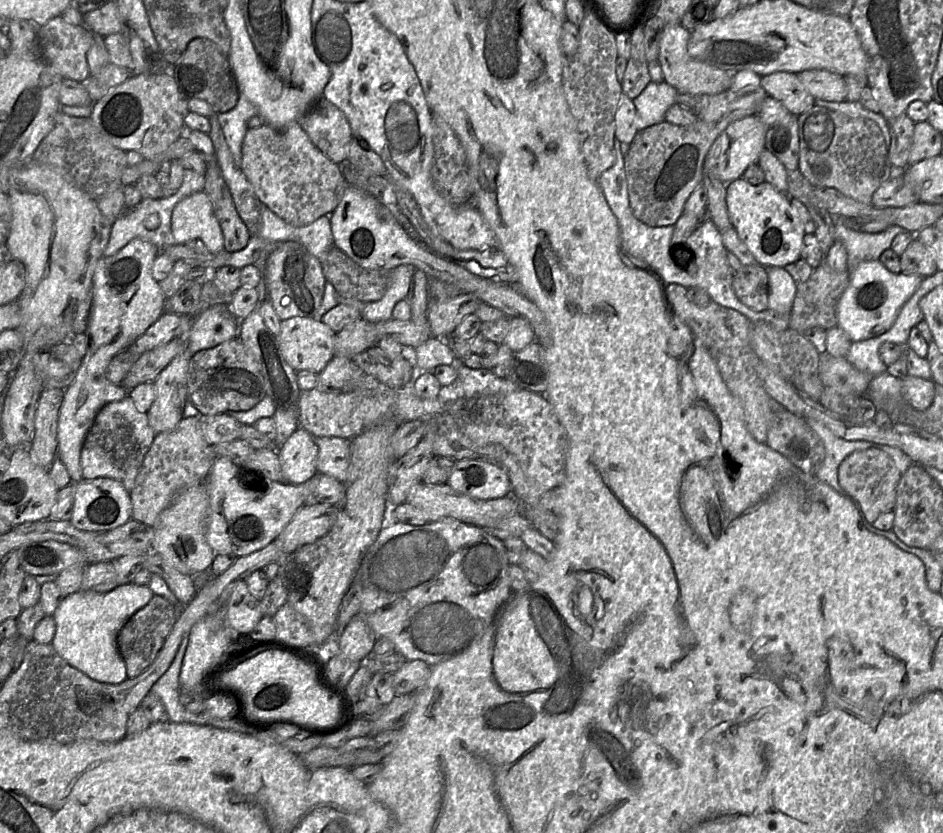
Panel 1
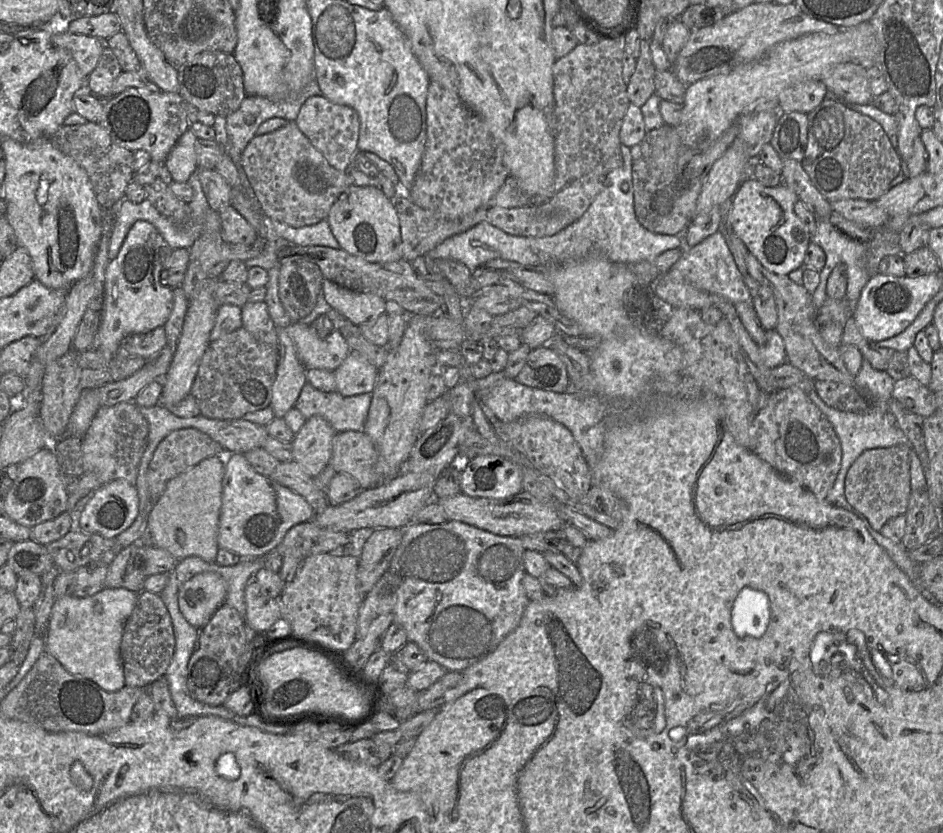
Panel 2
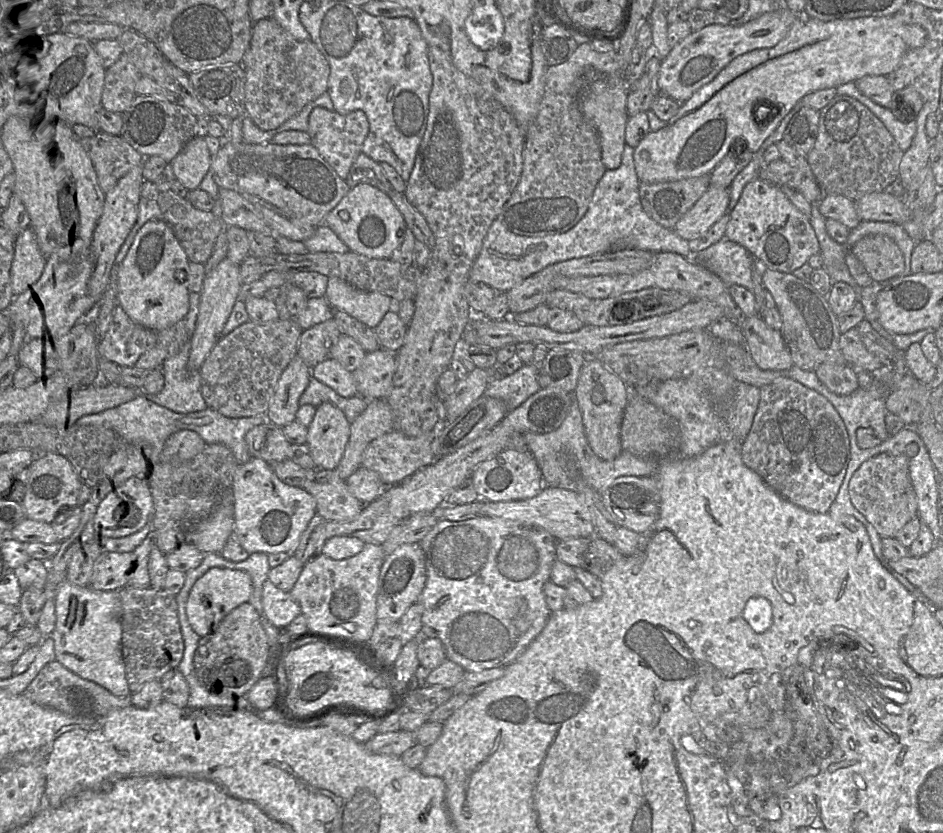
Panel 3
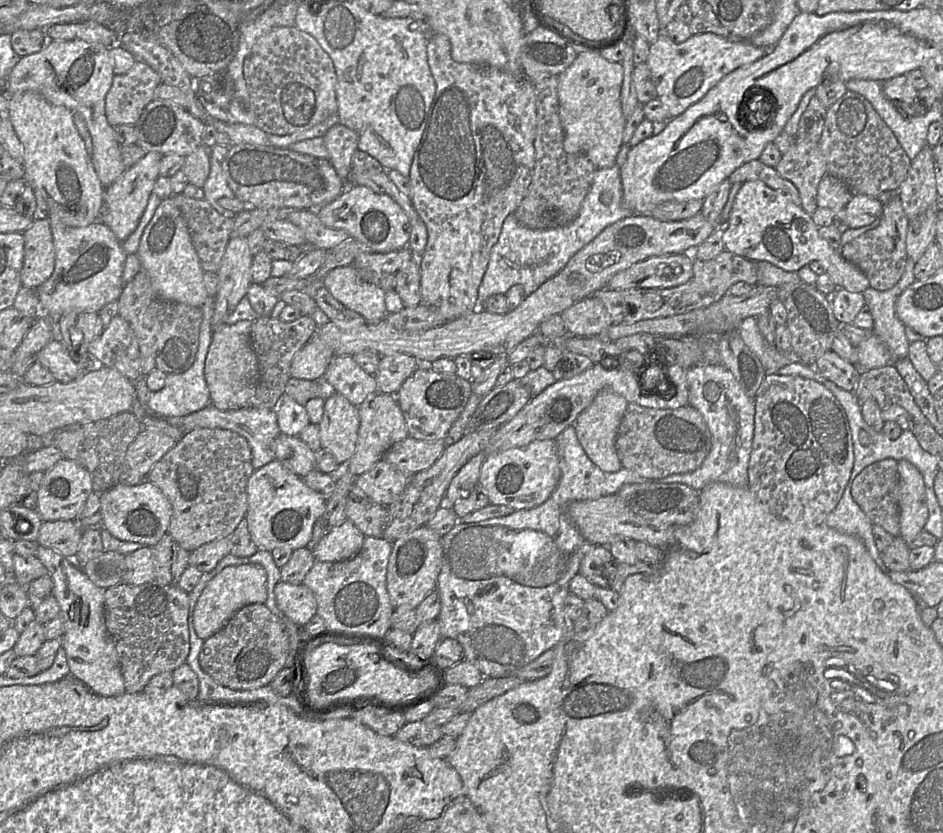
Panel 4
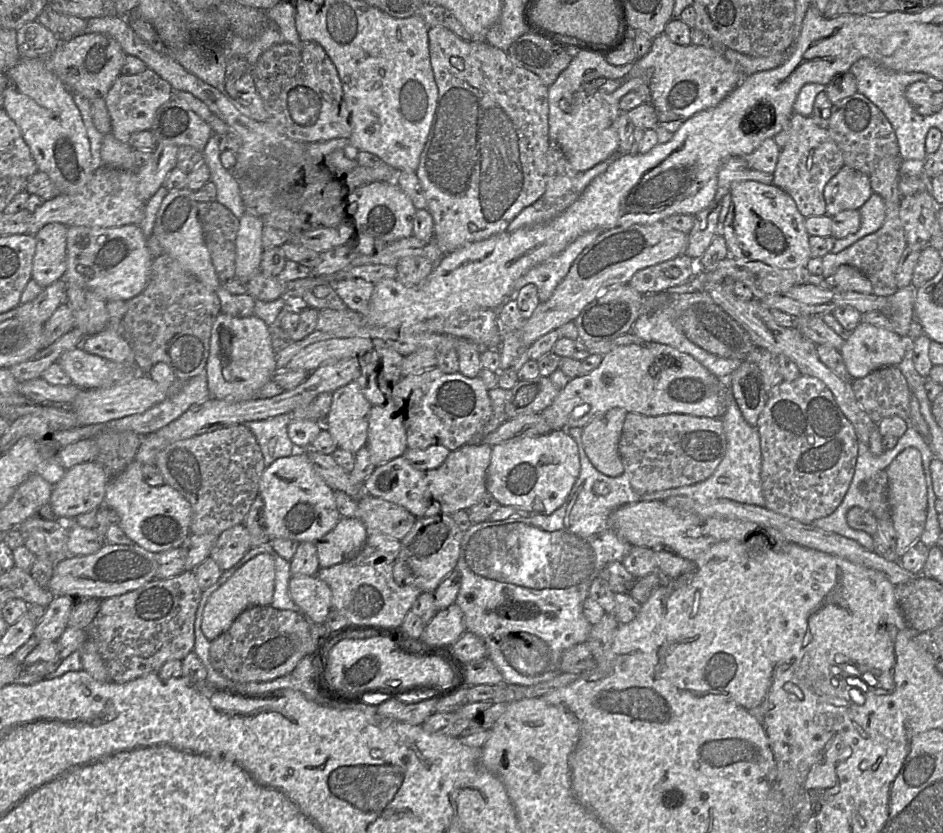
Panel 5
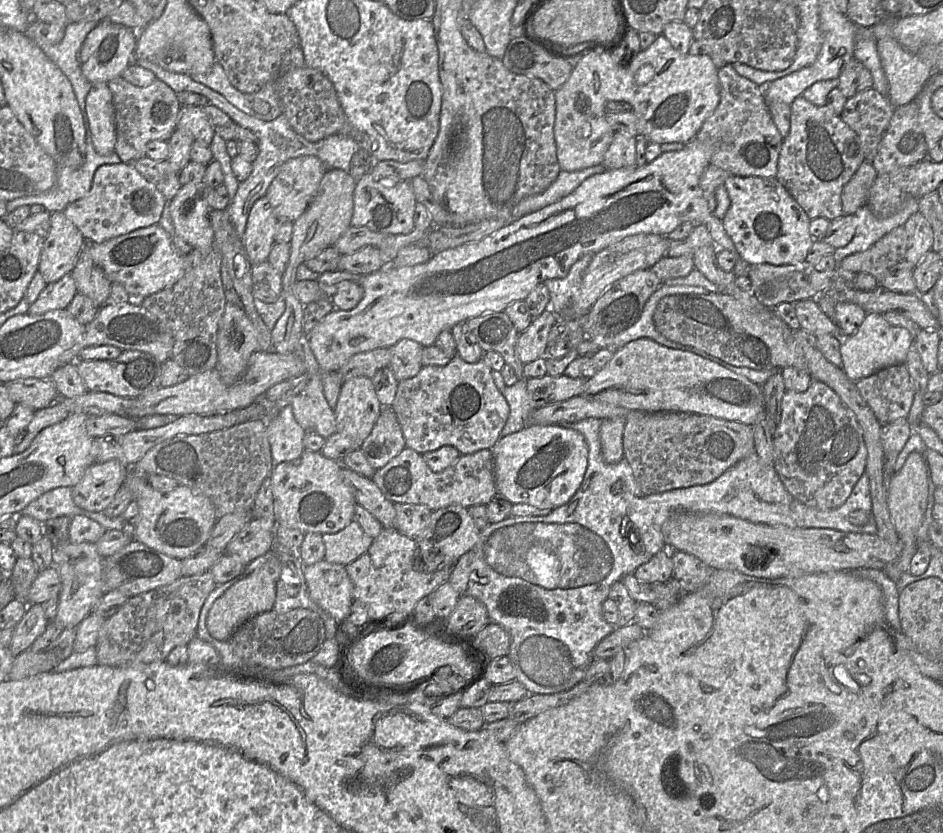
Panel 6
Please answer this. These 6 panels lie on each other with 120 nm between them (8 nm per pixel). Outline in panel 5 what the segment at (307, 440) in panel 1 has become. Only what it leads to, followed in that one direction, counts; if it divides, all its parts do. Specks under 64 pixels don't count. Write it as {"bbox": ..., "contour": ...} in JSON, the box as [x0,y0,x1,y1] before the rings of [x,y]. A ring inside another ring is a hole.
{"bbox":[322,381,371,455],"contour":[[[352,381],[332,392],[332,403],[322,428],[331,434],[339,449],[355,455],[366,445],[371,407],[358,383]]]}

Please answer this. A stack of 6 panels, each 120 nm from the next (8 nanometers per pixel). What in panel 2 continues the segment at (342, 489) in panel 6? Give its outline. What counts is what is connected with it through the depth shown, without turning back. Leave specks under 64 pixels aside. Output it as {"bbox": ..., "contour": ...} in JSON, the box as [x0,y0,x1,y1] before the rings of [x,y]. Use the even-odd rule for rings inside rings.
{"bbox":[217,454,314,558],"contour":[[[227,454],[223,458],[224,477],[217,536],[219,548],[230,550],[242,558],[265,557],[277,548],[291,527],[313,519],[314,510],[303,496],[256,472],[243,454]]]}

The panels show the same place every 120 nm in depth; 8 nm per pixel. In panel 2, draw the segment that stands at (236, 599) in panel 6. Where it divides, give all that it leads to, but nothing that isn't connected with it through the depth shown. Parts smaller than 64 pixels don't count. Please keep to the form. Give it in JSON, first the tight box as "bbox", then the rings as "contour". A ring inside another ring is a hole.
{"bbox":[178,572,227,629],"contour":[[[202,572],[184,582],[178,590],[178,605],[184,618],[202,629],[224,604],[227,583],[216,572]]]}

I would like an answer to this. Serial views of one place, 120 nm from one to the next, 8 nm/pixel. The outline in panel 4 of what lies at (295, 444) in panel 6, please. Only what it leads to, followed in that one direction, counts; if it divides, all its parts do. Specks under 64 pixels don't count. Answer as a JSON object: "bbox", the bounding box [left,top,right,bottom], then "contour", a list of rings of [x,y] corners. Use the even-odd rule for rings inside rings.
{"bbox":[157,404,281,470],"contour":[[[211,404],[186,416],[157,417],[163,418],[168,424],[185,432],[201,428],[221,428],[236,432],[247,440],[252,453],[252,466],[255,470],[275,459],[274,441],[281,433],[281,430],[278,426],[277,415],[274,409],[244,407],[223,411]]]}

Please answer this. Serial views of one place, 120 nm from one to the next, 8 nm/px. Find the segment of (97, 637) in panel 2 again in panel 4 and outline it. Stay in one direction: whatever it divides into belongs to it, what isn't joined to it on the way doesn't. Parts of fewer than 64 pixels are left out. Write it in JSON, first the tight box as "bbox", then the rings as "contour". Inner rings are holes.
{"bbox":[36,545,125,696],"contour":[[[39,545],[36,557],[46,567],[53,581],[52,595],[56,598],[63,623],[61,635],[70,675],[81,680],[92,692],[101,696],[118,696],[125,692],[118,653],[104,617],[104,590],[97,587],[72,561],[57,551]]]}

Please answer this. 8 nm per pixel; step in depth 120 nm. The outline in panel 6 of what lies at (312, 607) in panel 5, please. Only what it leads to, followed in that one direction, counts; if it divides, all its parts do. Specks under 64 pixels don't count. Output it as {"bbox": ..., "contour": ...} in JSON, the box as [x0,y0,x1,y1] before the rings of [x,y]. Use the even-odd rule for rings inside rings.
{"bbox":[303,559,353,622],"contour":[[[322,559],[303,567],[310,598],[337,622],[345,620],[351,611],[353,585],[345,565]]]}

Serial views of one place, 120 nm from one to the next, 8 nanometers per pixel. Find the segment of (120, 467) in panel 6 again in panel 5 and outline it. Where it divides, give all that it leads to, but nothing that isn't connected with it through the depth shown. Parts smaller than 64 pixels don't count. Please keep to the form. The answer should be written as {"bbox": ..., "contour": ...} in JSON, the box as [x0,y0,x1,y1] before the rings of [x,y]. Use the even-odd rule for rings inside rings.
{"bbox":[49,462,110,520],"contour":[[[96,462],[80,463],[67,469],[63,478],[52,486],[49,501],[57,520],[73,520],[103,506],[110,480]]]}

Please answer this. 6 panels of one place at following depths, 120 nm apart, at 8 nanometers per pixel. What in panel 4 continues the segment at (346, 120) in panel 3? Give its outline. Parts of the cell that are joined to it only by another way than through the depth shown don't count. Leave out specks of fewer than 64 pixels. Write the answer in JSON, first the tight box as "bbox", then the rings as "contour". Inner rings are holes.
{"bbox":[322,123,358,182],"contour":[[[336,123],[322,138],[328,151],[330,164],[338,176],[346,182],[349,180],[353,155],[358,149],[358,133],[341,123]]]}

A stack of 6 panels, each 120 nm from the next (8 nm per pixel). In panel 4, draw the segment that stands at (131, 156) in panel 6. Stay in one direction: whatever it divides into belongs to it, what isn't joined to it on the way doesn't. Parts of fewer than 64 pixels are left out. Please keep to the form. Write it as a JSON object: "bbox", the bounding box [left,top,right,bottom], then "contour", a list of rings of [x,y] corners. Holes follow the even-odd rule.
{"bbox":[105,61,161,126],"contour":[[[141,61],[124,74],[113,77],[105,97],[105,114],[111,126],[135,125],[145,107],[153,101],[161,79],[150,66]]]}

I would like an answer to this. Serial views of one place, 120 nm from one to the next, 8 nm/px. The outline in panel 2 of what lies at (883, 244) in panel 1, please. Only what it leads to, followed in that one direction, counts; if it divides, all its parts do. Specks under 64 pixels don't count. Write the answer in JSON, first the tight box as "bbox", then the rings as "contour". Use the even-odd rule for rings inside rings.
{"bbox":[811,218,869,317],"contour":[[[829,218],[817,220],[816,231],[812,234],[812,241],[820,246],[826,255],[825,265],[820,271],[820,283],[817,289],[811,293],[815,307],[819,308],[828,297],[827,280],[833,268],[836,265],[843,263],[847,270],[846,299],[848,300],[849,306],[852,310],[853,317],[853,312],[856,309],[862,289],[869,280],[869,275],[866,270],[866,251],[868,247],[868,241],[859,241],[843,236],[831,224]]]}

